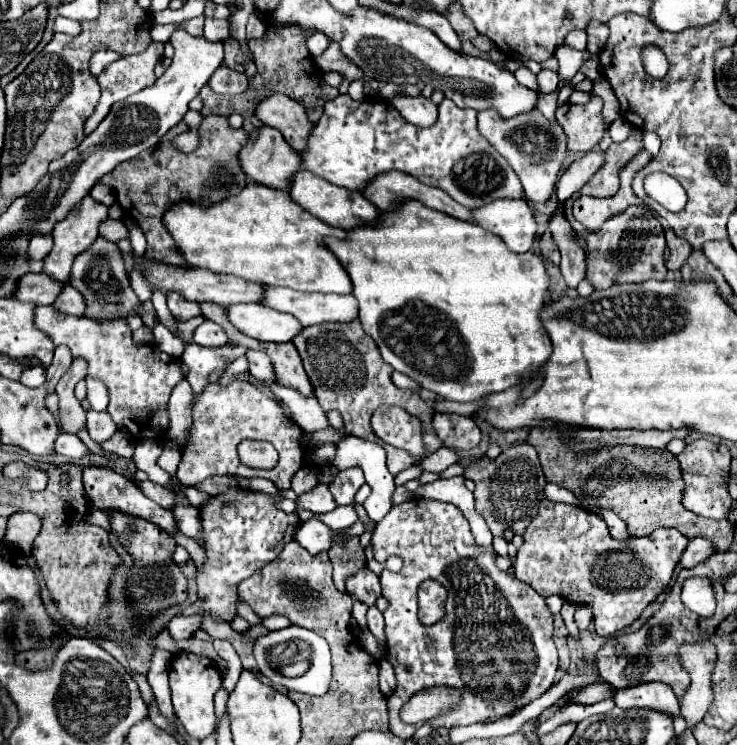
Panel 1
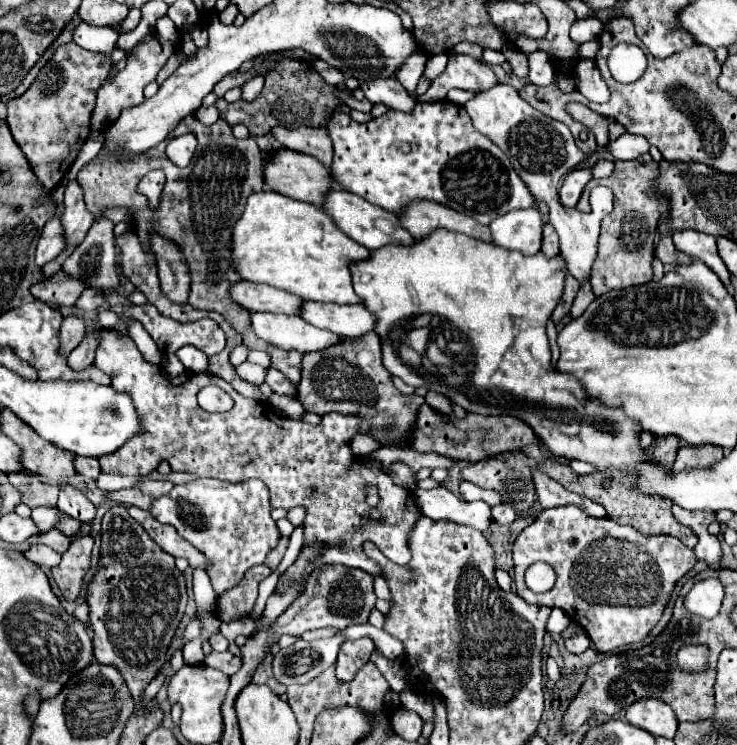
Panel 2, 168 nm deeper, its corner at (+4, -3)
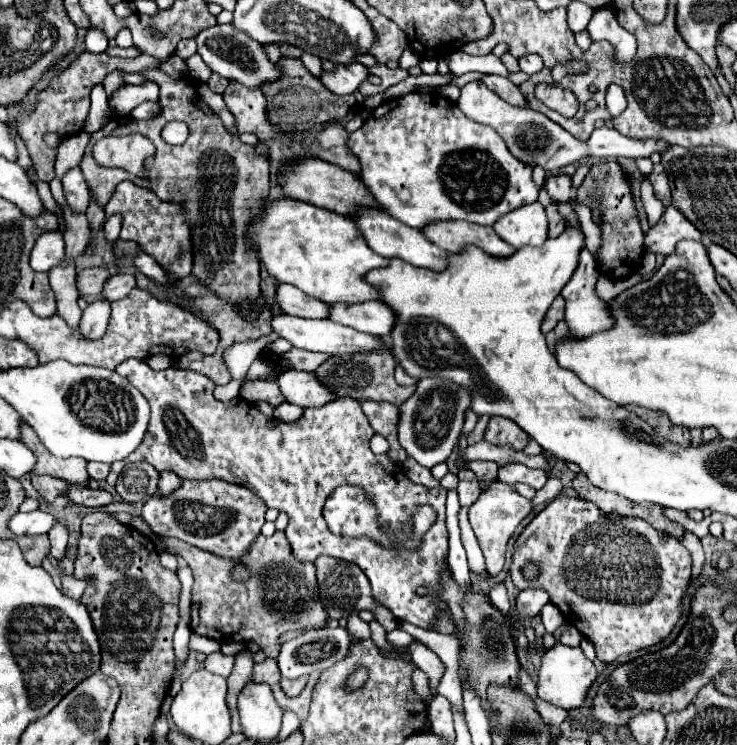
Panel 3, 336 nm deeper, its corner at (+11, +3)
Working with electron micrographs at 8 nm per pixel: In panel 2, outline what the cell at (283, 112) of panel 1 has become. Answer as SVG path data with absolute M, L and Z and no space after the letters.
M275 127L273 137L287 149L311 155L319 159L323 165L331 167L333 161L333 141L325 127L313 129L313 127L299 127L299 129L285 129Z

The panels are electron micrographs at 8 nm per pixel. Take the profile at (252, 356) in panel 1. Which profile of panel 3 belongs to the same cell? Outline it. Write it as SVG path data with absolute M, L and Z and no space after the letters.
M286 369L276 377L276 383L284 399L300 407L320 407L328 401L334 401L334 393L330 393L322 383L318 383L314 373Z

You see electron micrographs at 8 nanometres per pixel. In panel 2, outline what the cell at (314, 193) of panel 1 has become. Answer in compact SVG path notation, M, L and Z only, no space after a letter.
M331 189L325 195L323 209L333 217L333 221L339 225L343 233L347 233L351 239L367 247L369 251L375 251L385 245L413 245L415 239L411 237L409 231L405 231L399 225L399 217L391 215L389 211L383 211L381 207L375 207L373 203L367 203L365 199L359 199L359 195L353 195L343 189Z

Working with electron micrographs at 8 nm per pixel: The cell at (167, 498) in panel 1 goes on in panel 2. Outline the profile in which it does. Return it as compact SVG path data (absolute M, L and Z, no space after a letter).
M131 487L131 489L121 489L121 491L117 491L117 493L109 493L107 495L111 501L115 501L115 503L119 503L119 505L123 505L123 507L141 507L141 509L147 509L147 507L151 507L151 503L153 503L153 497L149 497L149 495L143 495L137 487Z

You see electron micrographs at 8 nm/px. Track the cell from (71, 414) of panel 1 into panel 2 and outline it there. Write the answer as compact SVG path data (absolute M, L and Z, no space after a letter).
M99 329L89 331L89 333L85 335L85 339L79 343L79 347L69 353L69 363L71 363L71 367L75 367L75 369L85 369L85 367L89 367L89 365L95 361L95 351L97 351L97 347L99 347L99 341L101 341Z

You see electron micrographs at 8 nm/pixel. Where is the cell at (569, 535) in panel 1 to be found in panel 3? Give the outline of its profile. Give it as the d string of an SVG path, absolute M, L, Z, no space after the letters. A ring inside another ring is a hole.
M556 497L518 535L510 577L518 589L528 589L530 585L542 587L550 595L550 601L560 609L564 619L594 643L596 657L602 663L612 663L624 653L656 645L668 637L680 615L678 603L684 589L688 587L690 567L690 551L674 537L650 527L646 521L604 515L594 503L584 499ZM528 561L538 563L542 569L540 577L532 583L526 581L520 573Z

